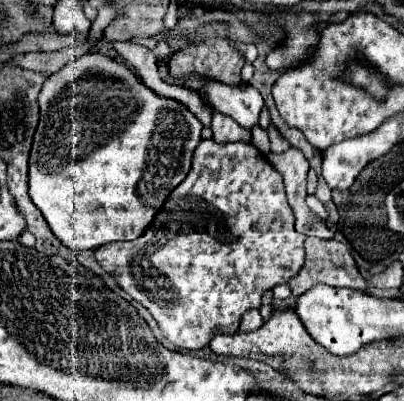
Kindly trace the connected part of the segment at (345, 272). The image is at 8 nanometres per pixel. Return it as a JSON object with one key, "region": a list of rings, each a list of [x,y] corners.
{"region":[[[306,238],[306,266],[290,280],[292,294],[302,296],[316,284],[330,284],[330,286],[348,286],[348,288],[366,291],[366,282],[360,276],[356,262],[352,260],[350,247],[334,238],[320,240],[319,238]]]}

